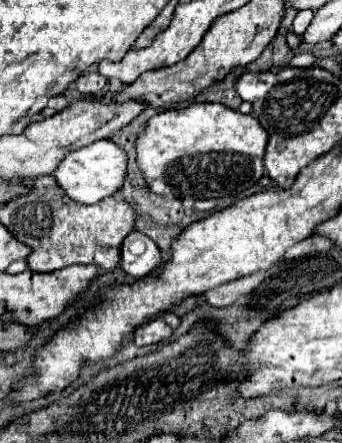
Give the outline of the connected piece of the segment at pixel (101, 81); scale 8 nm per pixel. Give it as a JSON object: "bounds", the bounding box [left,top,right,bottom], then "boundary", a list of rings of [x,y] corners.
{"bounds":[76,72,106,96],"boundary":[[[88,72],[88,74],[82,74],[78,80],[76,80],[76,90],[84,96],[92,96],[92,94],[98,94],[102,88],[106,86],[106,78],[98,72]]]}

